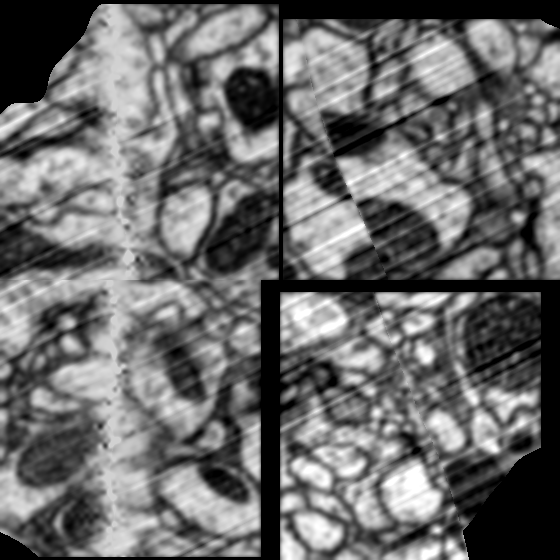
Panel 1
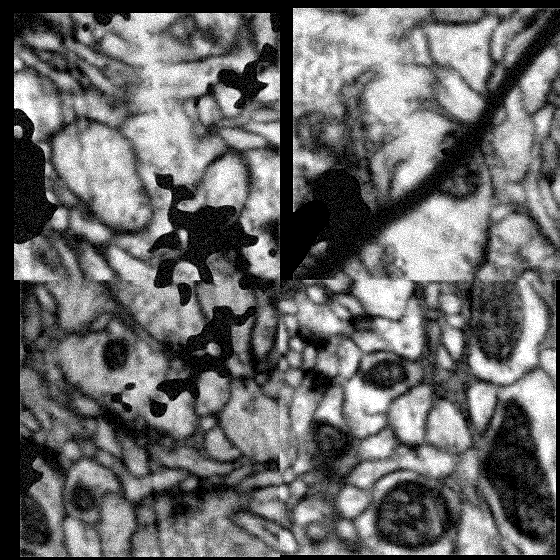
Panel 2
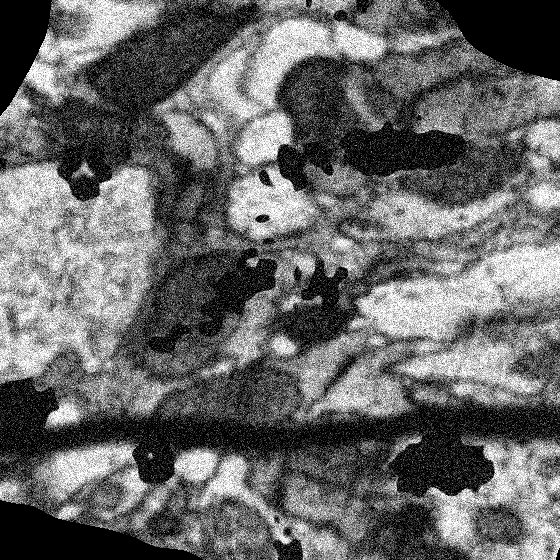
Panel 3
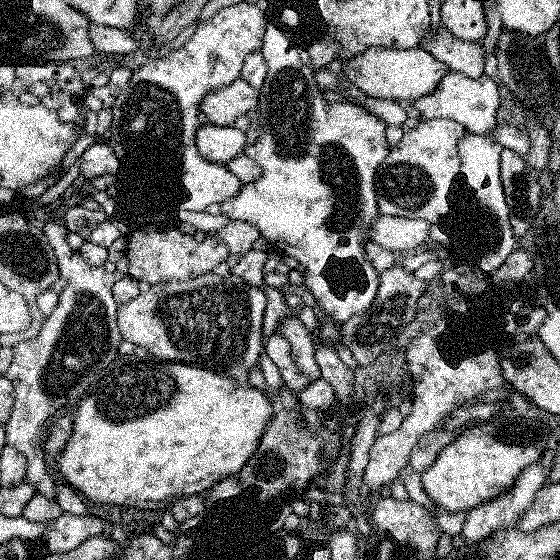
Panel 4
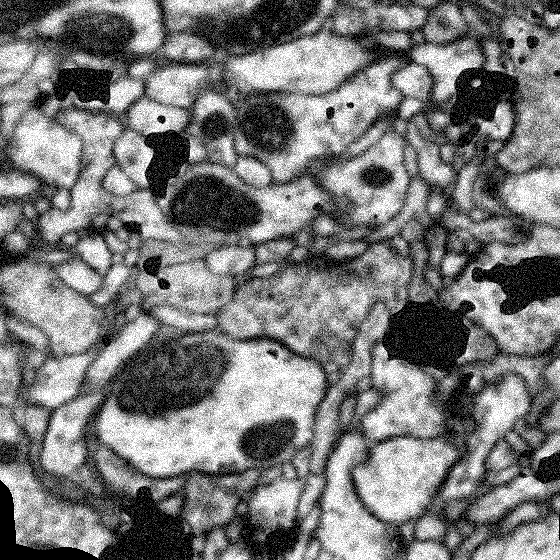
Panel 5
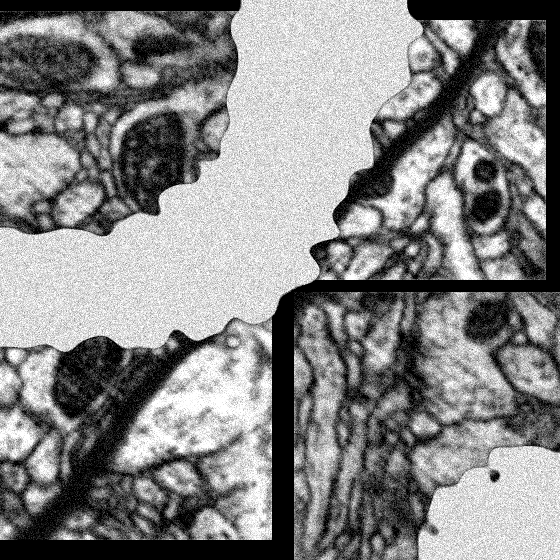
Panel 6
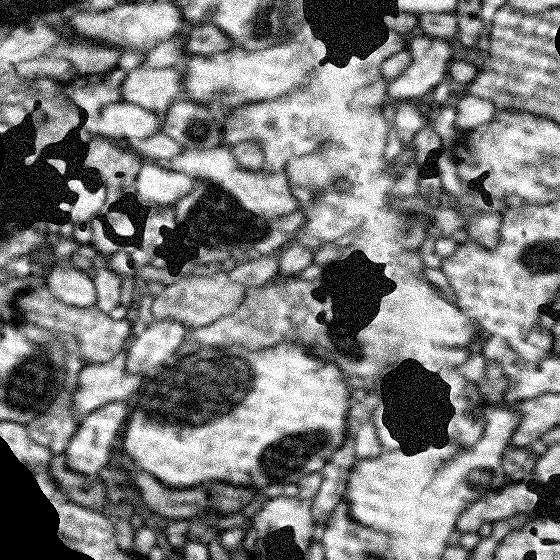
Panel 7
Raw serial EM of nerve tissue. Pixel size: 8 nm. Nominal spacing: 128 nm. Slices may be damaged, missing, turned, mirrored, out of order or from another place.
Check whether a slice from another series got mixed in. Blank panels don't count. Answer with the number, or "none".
3

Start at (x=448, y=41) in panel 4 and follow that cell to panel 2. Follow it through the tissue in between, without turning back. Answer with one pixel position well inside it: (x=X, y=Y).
(x=215, y=444)

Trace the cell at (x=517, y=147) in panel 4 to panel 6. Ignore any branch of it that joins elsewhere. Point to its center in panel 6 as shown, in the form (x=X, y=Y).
(x=512, y=133)

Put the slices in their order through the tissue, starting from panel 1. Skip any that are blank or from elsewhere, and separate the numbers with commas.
1, 7, 5, 2, 6, 4

